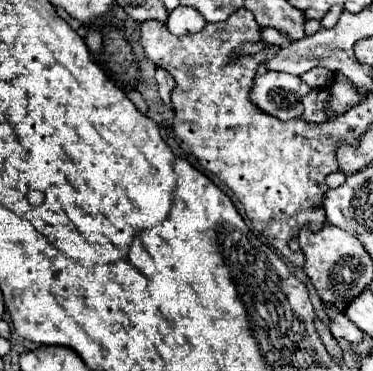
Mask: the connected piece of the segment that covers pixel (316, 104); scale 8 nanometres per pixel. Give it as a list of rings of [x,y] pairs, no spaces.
[[[332,80],[328,82],[328,86],[312,88],[310,94],[306,94],[306,98],[304,98],[304,112],[300,116],[304,122],[308,122],[308,124],[328,122],[326,106],[328,106],[328,98],[330,98],[330,86],[332,86]]]

